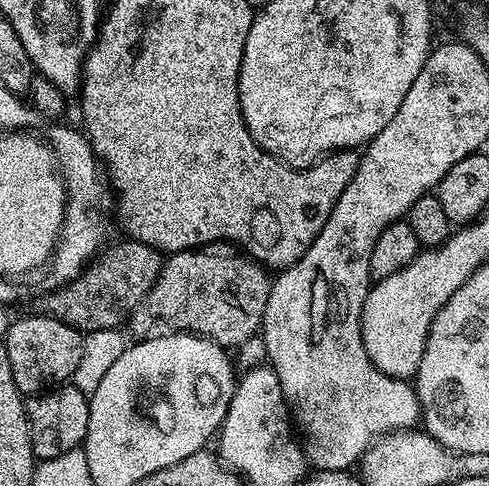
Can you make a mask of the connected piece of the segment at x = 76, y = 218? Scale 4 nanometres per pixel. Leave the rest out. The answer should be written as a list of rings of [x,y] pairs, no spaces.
[[[56,126],[52,152],[58,172],[62,174],[62,182],[66,184],[66,214],[62,220],[62,235],[48,265],[51,286],[57,287],[79,277],[95,254],[107,244],[110,221],[112,225],[112,190],[98,156],[92,151],[90,140],[81,128]]]

